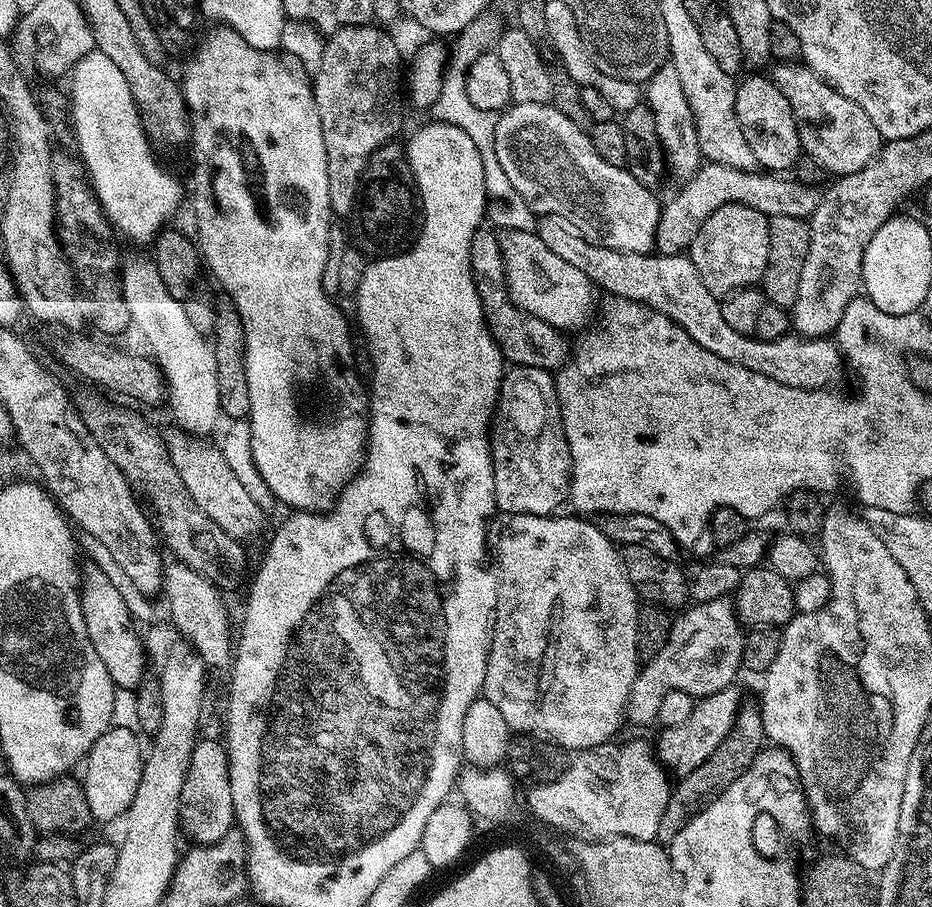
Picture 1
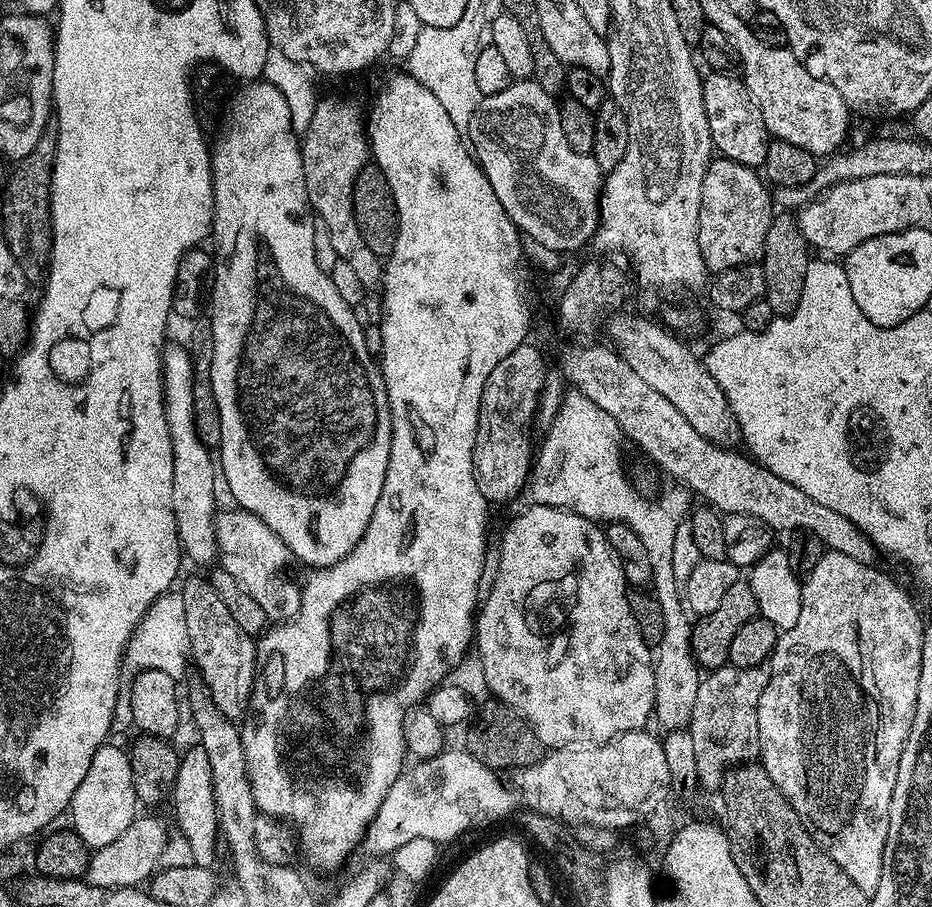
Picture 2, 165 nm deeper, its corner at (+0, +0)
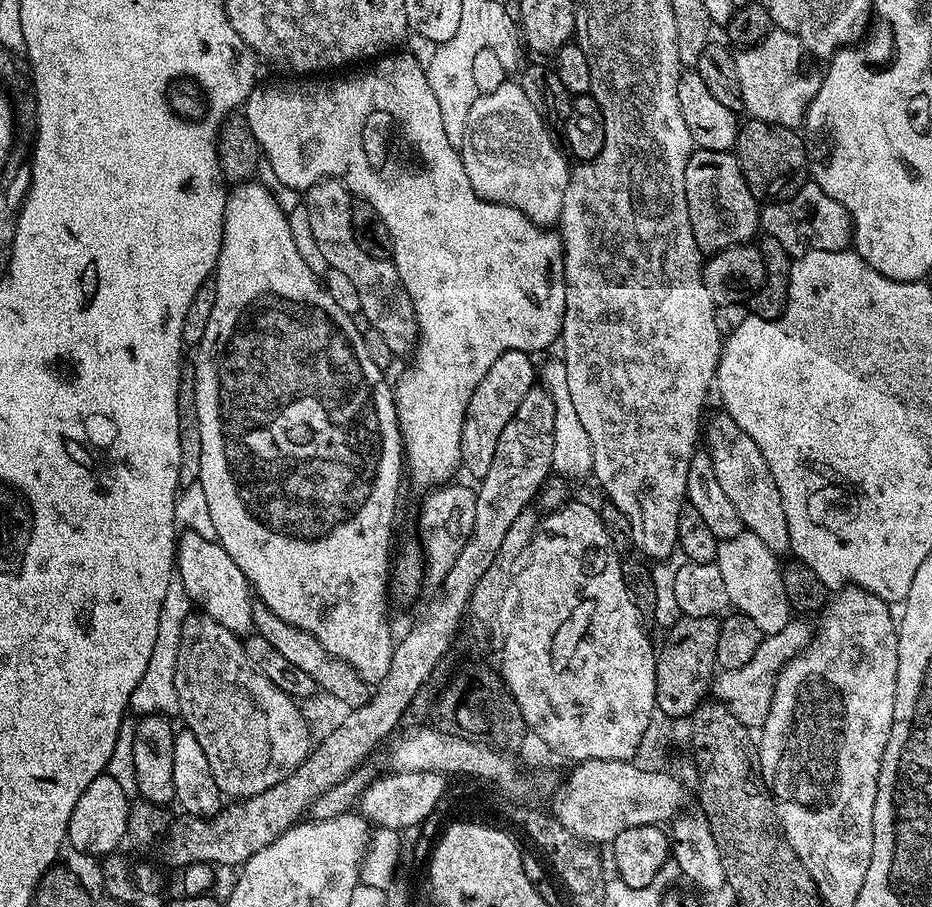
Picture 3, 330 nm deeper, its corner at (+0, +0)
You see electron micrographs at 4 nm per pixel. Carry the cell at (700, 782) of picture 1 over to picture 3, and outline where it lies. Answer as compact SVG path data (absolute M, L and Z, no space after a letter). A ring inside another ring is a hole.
M793 618L788 621L778 634L764 637L764 641L754 650L754 658L746 662L746 666L738 666L738 670L723 670L713 679L710 692L742 722L749 730L759 730L764 727L766 714L770 714L770 702L774 698L776 683L783 670L795 656L799 656L808 647L814 635L814 628L807 624L807 619Z

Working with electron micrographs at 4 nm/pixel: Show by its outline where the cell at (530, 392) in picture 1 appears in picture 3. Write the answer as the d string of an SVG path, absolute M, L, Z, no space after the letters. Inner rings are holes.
M510 350L486 370L486 378L478 382L478 390L468 403L468 413L462 422L462 442L460 443L460 463L463 471L469 472L473 478L479 478L490 470L490 462L494 458L494 450L498 446L498 438L502 430L506 430L506 422L514 418L514 410L522 406L522 398L530 394L537 383L538 368L532 365L533 357L526 352Z

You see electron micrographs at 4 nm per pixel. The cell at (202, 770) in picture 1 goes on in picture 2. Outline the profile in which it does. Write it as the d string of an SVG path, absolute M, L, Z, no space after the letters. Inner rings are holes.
M193 744L181 753L178 775L172 788L170 805L174 810L176 828L191 847L193 862L203 868L209 868L216 858L216 842L219 843L220 831L217 822L216 799L213 796L213 778L211 777L210 757L204 747Z

